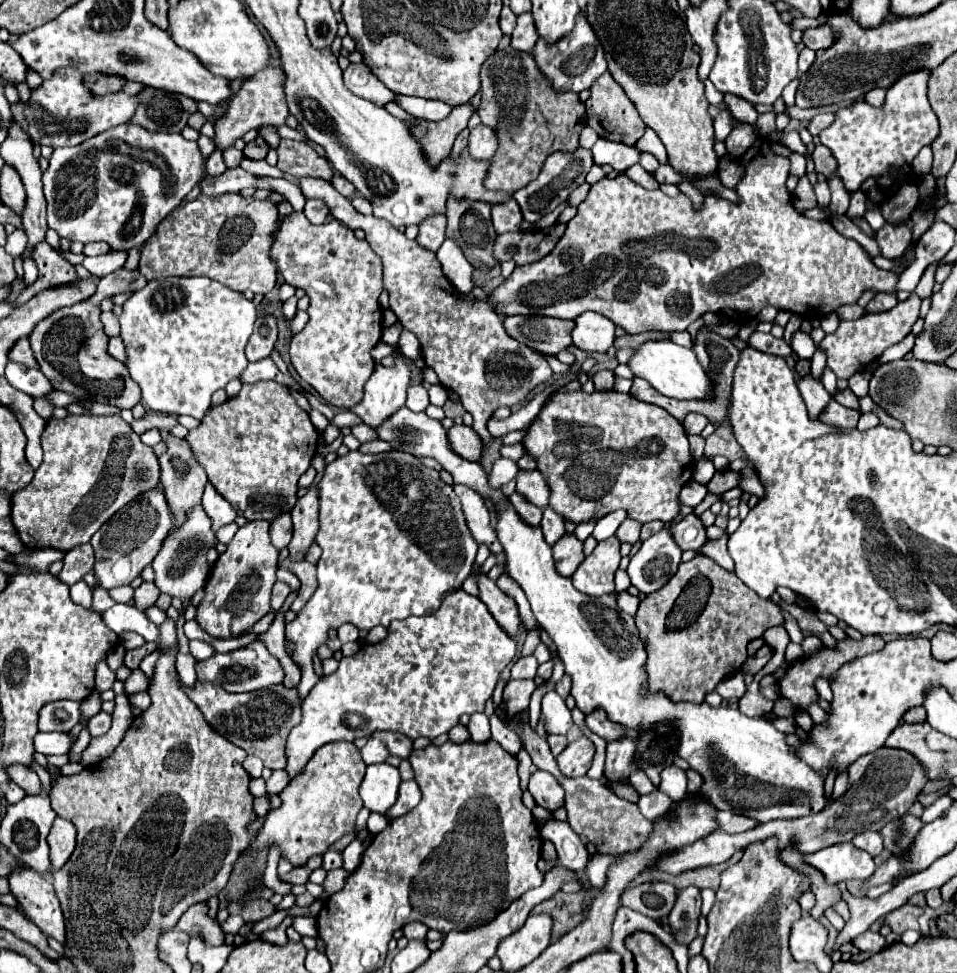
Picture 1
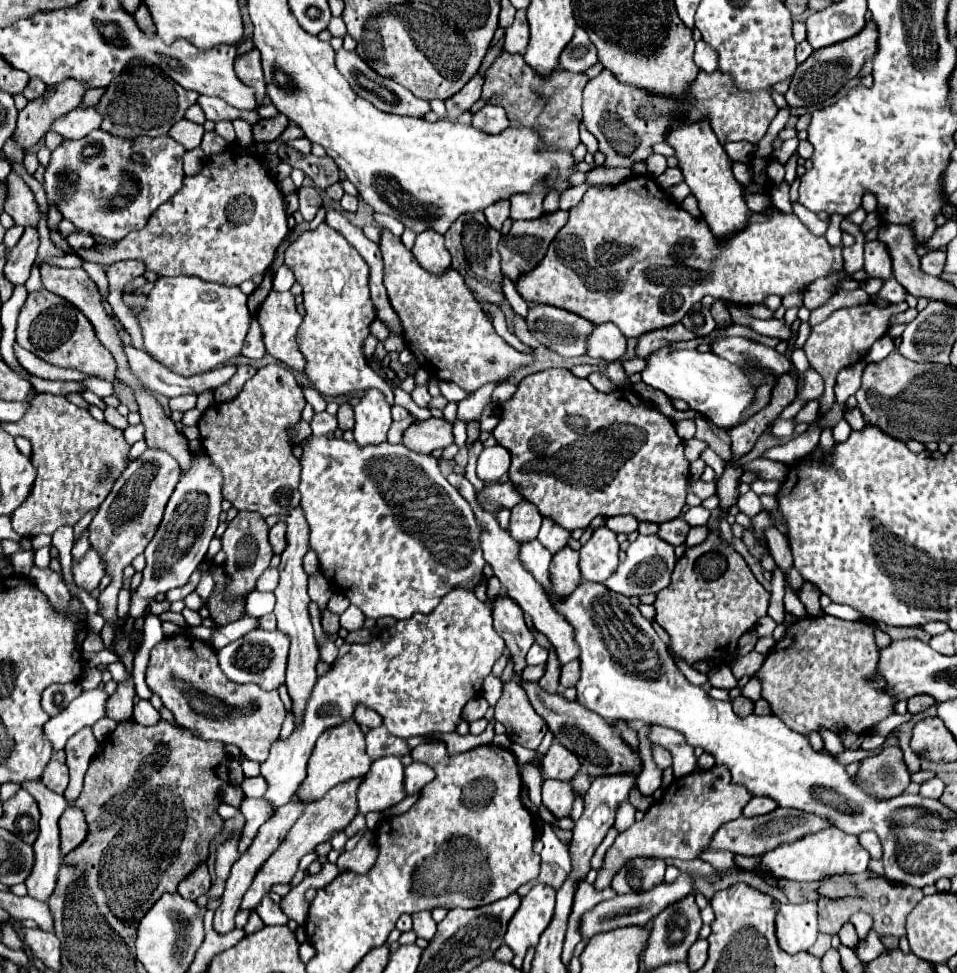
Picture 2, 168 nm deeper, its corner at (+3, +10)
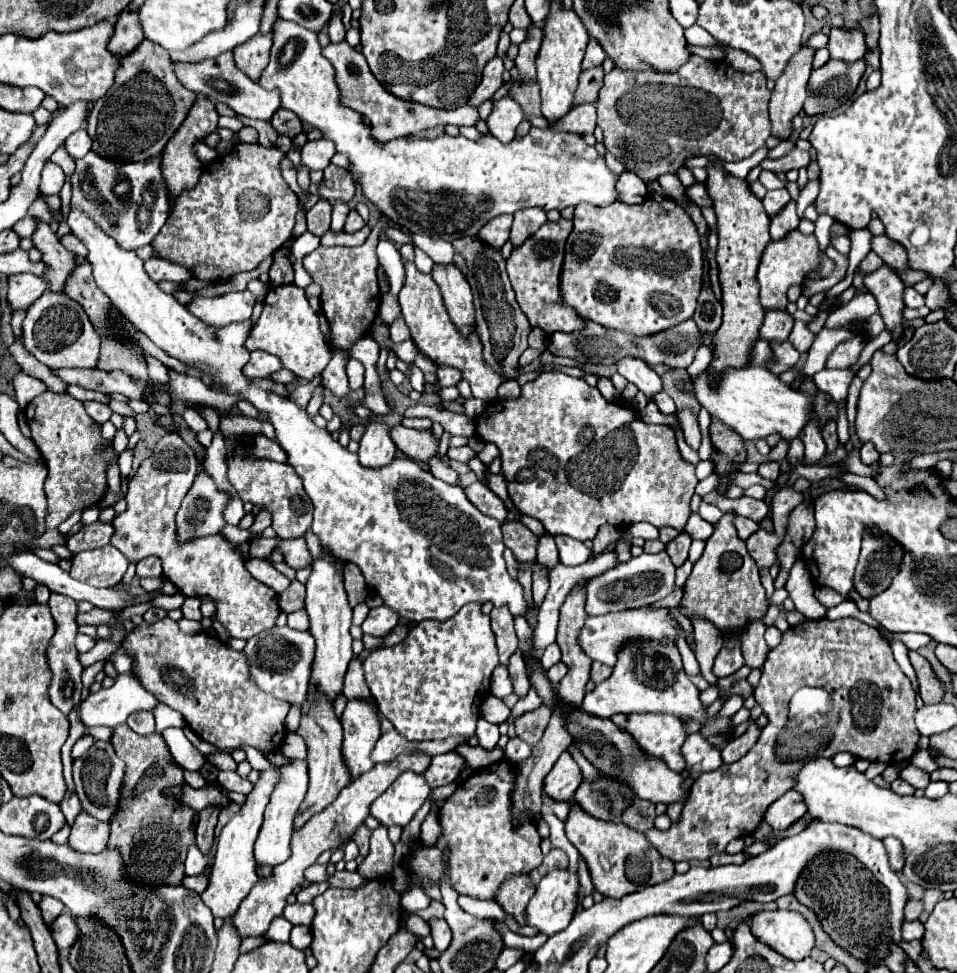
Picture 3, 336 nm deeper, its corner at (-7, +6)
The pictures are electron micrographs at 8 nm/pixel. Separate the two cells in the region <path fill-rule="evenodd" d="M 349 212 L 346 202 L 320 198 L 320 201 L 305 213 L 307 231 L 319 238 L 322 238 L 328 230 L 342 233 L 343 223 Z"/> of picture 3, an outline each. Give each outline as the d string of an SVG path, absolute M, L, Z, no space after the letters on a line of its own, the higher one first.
M320 198L307 213L307 231L322 238L328 230L331 230L332 201Z
M335 200L332 201L331 211L331 230L335 233L343 232L343 223L346 221L346 217L350 212L349 206L346 202Z

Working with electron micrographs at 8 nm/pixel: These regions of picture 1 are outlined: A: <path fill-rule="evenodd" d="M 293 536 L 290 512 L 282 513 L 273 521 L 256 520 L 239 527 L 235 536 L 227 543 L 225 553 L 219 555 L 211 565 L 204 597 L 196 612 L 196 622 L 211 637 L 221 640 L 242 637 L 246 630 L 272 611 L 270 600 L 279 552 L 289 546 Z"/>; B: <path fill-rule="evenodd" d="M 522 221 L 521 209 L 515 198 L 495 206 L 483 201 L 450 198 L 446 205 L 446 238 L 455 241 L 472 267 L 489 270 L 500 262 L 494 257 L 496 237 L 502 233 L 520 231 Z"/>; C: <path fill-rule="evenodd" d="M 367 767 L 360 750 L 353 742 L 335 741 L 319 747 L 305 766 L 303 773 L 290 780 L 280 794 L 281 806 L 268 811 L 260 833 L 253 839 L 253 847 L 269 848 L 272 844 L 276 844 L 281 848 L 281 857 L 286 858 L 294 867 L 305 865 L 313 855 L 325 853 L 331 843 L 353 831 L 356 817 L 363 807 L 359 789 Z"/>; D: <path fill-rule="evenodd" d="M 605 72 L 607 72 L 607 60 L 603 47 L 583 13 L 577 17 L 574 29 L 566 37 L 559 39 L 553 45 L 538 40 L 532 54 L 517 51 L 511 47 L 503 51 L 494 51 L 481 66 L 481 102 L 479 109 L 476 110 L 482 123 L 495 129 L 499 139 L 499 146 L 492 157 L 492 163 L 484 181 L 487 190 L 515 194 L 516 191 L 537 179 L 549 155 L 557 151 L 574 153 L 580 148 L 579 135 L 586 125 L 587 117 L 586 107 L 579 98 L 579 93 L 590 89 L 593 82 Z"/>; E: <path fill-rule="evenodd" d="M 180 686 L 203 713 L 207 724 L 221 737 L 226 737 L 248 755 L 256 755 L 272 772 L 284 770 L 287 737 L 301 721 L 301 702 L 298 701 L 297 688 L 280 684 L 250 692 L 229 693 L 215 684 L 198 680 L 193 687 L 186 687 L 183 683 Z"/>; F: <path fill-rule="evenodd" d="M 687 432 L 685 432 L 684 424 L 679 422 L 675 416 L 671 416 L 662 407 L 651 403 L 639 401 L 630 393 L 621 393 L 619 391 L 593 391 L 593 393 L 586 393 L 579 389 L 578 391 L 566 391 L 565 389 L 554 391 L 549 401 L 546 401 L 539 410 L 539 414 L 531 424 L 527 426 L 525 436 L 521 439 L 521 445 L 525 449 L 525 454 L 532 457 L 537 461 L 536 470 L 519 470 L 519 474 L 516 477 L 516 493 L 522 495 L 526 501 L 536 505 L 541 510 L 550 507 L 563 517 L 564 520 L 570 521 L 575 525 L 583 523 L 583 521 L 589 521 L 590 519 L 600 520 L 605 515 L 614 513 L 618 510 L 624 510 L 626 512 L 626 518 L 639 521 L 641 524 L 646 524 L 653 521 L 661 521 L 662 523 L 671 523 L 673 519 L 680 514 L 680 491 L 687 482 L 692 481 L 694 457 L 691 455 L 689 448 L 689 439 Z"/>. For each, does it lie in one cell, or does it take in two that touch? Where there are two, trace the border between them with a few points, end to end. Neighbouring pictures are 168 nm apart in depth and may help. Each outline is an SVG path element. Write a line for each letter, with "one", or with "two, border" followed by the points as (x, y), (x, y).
A: two, border (270, 522), (268, 530), (270, 543), (278, 552)
B: two, border (492, 206), (490, 208), (491, 223), (498, 234)
C: one
D: two, border (532, 54), (534, 63), (540, 72), (557, 90), (574, 91), (578, 94)
E: one
F: two, border (535, 470), (546, 479), (549, 486), (549, 496), (546, 502), (548, 505)

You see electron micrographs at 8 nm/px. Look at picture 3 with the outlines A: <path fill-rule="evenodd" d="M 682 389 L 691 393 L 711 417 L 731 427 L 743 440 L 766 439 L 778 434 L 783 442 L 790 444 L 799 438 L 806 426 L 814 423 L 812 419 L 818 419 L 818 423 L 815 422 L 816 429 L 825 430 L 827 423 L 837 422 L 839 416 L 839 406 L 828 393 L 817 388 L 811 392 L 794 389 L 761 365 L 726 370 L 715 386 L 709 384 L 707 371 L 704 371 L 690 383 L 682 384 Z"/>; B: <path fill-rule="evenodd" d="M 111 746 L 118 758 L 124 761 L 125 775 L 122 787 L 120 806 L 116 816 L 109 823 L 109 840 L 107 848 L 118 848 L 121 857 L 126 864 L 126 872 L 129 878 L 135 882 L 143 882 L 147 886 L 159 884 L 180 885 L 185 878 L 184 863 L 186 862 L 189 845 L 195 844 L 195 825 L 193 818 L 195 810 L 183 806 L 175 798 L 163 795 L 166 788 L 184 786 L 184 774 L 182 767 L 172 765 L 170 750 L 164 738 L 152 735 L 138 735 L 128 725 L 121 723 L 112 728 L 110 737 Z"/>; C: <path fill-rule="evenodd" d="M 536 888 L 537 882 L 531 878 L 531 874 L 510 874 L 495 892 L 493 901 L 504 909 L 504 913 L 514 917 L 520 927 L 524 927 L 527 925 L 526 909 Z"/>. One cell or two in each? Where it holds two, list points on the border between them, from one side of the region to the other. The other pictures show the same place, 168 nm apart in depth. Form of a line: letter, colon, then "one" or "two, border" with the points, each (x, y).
A: one
B: one
C: one

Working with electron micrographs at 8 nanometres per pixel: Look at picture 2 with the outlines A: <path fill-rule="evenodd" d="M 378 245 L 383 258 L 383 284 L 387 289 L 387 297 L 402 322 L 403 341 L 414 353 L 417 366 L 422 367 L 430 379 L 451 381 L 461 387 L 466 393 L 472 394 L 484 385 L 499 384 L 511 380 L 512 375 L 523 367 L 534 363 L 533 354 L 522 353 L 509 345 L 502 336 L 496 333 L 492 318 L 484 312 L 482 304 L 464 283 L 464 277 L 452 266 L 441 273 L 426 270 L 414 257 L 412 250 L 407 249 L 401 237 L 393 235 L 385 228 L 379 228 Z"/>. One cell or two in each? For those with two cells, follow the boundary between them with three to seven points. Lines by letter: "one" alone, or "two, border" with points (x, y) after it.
A: one

